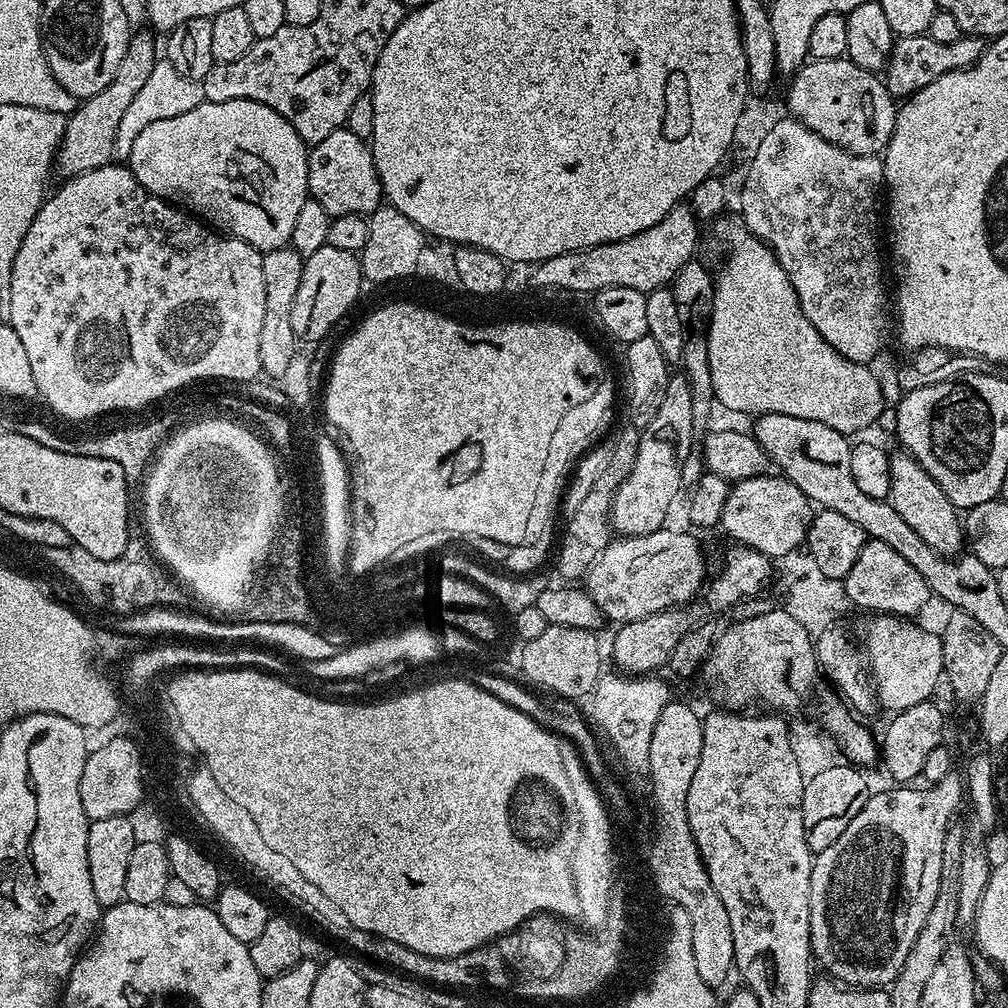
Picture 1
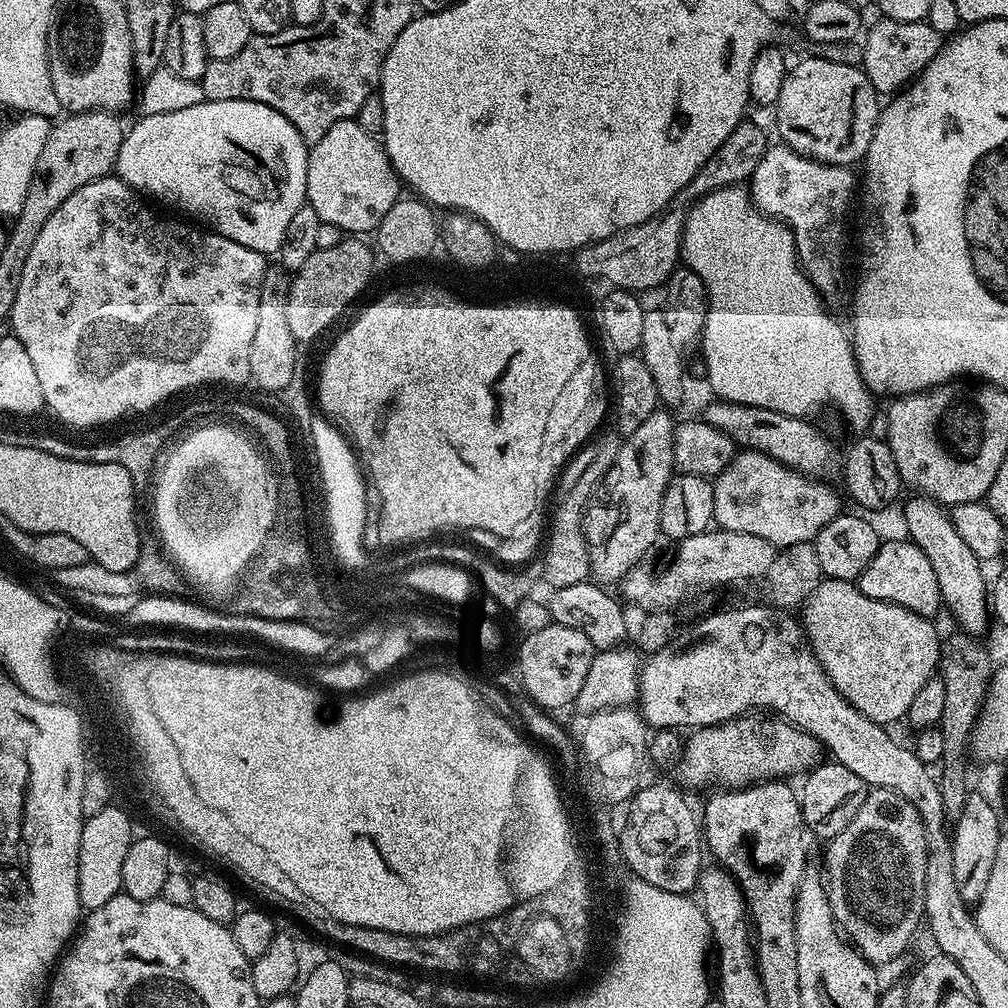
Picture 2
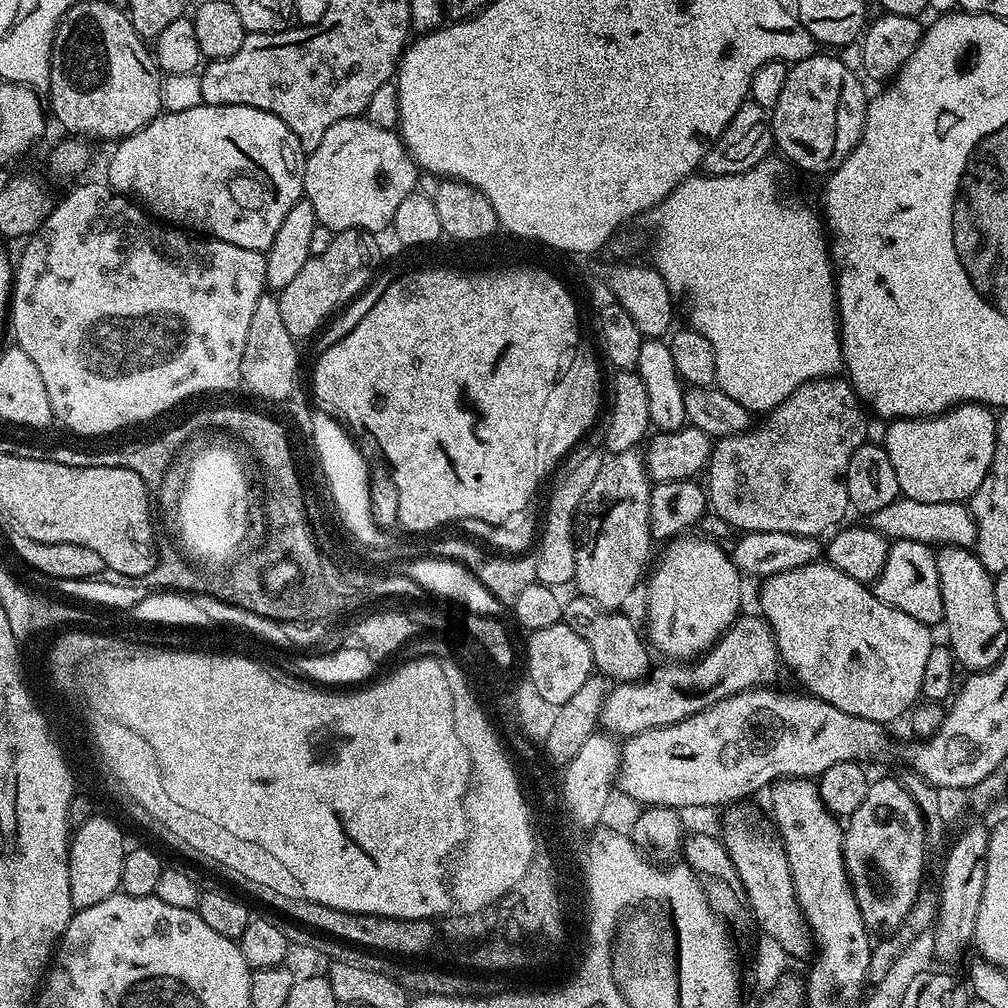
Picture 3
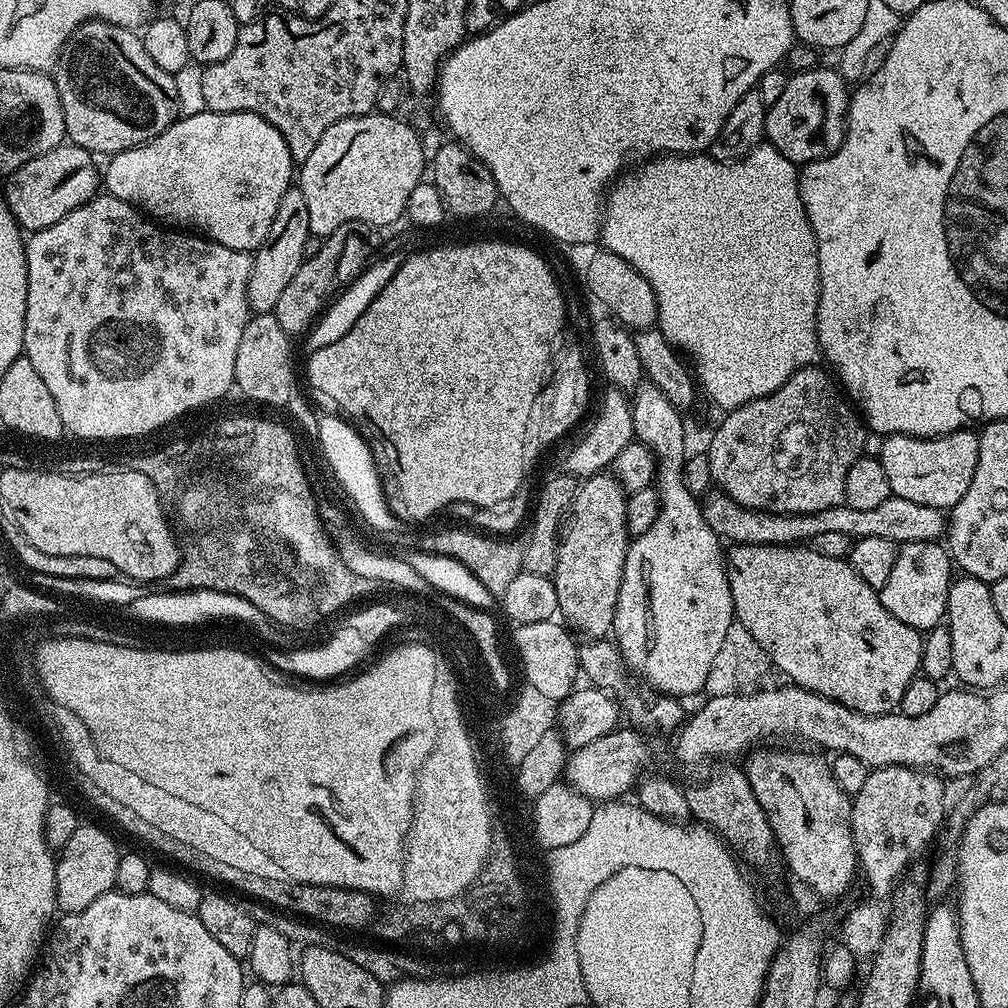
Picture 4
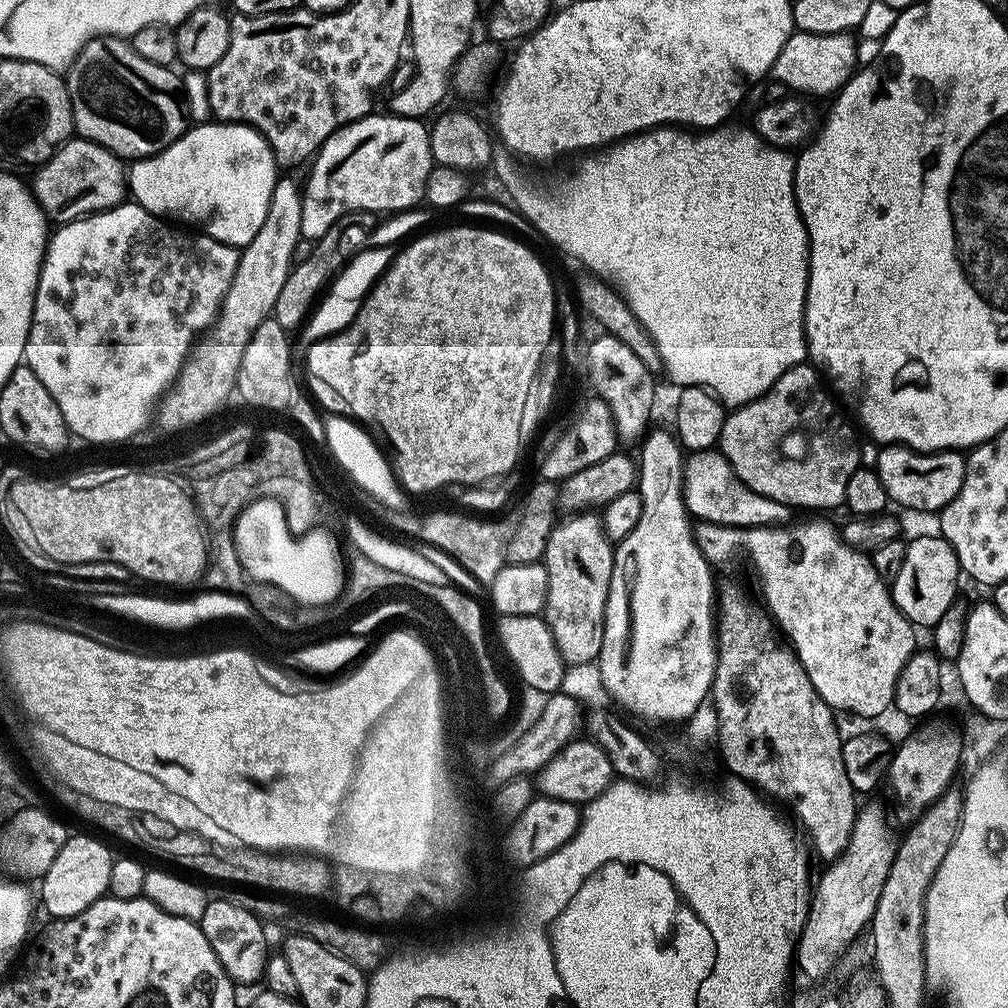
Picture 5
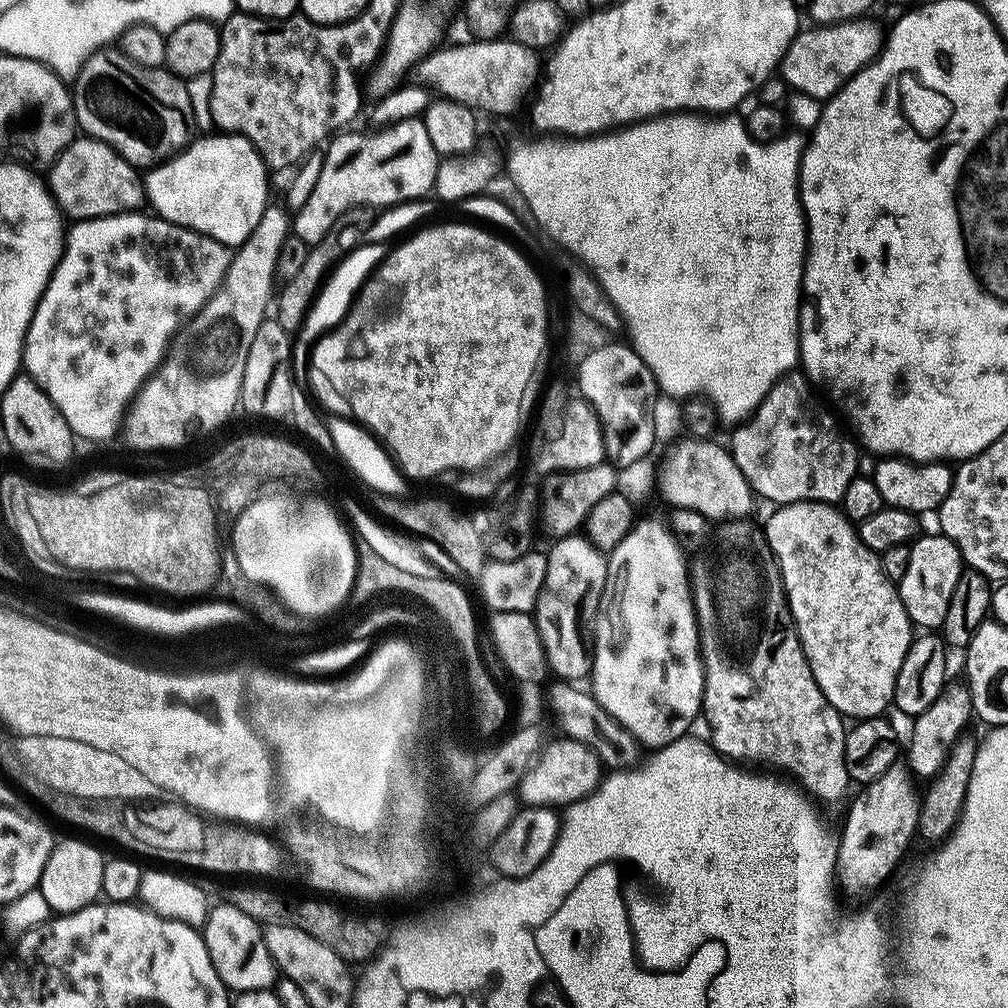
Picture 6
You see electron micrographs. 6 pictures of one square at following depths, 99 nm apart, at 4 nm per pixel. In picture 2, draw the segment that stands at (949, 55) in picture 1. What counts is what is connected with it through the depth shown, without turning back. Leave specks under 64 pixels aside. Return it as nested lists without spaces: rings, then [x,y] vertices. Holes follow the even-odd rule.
[[[880,18],[880,21],[866,32],[863,33],[865,36],[864,42],[862,41],[862,67],[866,78],[870,78],[870,86],[874,86],[877,94],[884,98],[907,88],[940,53],[942,34],[924,20],[898,22]]]

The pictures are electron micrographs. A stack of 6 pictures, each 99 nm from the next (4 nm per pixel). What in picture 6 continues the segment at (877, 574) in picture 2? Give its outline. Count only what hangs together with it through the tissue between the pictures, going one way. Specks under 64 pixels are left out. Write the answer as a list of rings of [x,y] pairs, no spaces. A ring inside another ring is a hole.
[[[920,534],[911,541],[910,562],[906,565],[906,574],[902,574],[898,582],[900,601],[904,603],[906,614],[911,618],[913,625],[920,630],[943,629],[946,610],[950,610],[954,586],[958,586],[958,578],[966,568],[955,542],[943,534],[935,535]]]

